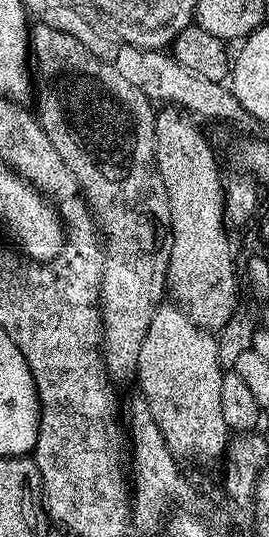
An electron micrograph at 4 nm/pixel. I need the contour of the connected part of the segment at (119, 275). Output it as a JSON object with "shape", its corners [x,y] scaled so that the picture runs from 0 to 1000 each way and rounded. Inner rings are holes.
{"shape":[[[152,45],[130,47],[112,58],[112,99],[119,102],[119,130],[134,140],[134,182],[141,175],[134,218],[141,229],[164,238],[178,261],[193,261],[208,283],[223,283],[238,305],[253,305],[253,313],[268,313],[268,328],[283,328],[290,350],[320,367],[320,378],[331,380],[335,393],[349,397],[349,410],[364,417],[368,430],[387,438],[387,479],[372,512],[379,527],[364,538],[379,579],[379,672],[390,674],[394,695],[413,706],[494,706],[513,693],[520,646],[535,642],[535,626],[550,626],[550,603],[565,603],[565,588],[580,588],[587,572],[606,568],[613,555],[602,553],[621,553],[625,547],[617,508],[625,507],[625,484],[639,477],[639,395],[625,387],[625,358],[610,350],[610,335],[595,335],[595,320],[580,305],[580,253],[572,251],[580,205],[535,171],[520,171],[502,158],[476,156],[476,151],[461,149],[442,134],[424,132],[401,117],[361,110],[312,82],[249,60],[212,58],[208,52]]]}

